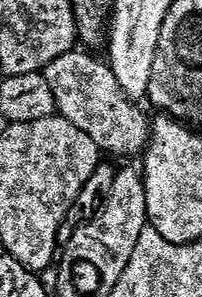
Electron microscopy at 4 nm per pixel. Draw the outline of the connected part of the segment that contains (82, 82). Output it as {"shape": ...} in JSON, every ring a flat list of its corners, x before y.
{"shape":[[72,52,61,56,57,60,53,60,53,64,49,64,45,71,47,83,55,97,56,111,58,111,62,118,69,120,69,124,81,128,81,132,85,132,85,136,89,136,89,140,93,140,93,144,97,144,104,155,142,155,149,145,151,136,149,118,146,118,135,107,138,105,127,97,127,93,121,88,121,84,117,84,117,76,106,61,98,62,91,54,79,53]]}

